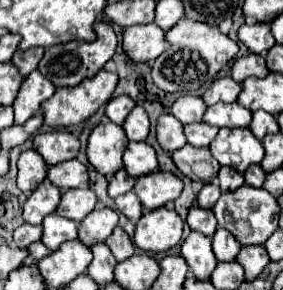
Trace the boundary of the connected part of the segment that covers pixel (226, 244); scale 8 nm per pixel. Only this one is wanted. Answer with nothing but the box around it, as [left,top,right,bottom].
[212,229,242,261]

